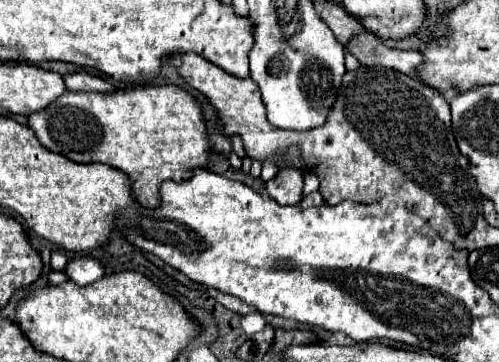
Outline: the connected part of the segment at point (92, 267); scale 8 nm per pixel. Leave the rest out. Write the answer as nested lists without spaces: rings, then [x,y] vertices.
[[[81,256],[81,258],[73,258],[65,270],[65,274],[79,286],[89,286],[97,280],[101,280],[105,276],[103,266],[91,258],[91,256]]]

